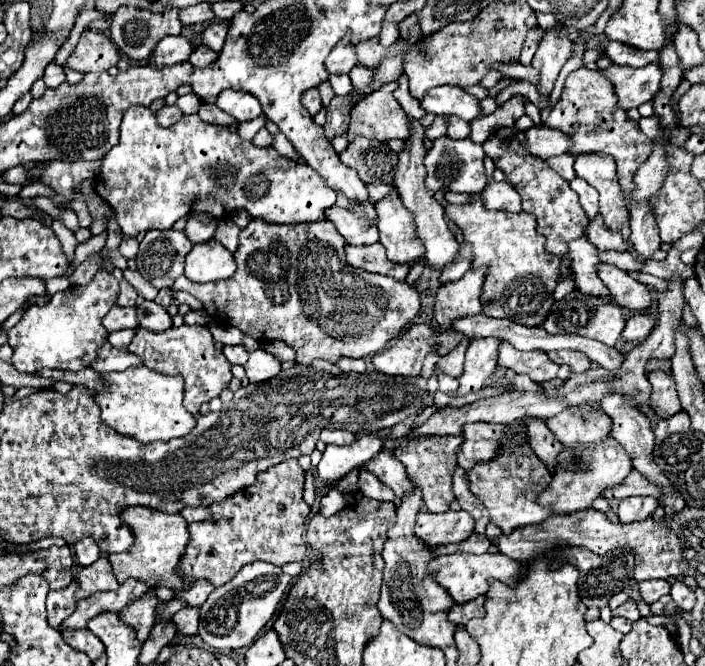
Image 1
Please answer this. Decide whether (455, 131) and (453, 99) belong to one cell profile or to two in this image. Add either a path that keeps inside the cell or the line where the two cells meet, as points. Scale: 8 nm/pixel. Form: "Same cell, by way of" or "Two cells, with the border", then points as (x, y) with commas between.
Two cells, with the border (445, 117), (446, 115), (457, 115), (457, 118), (470, 122)

